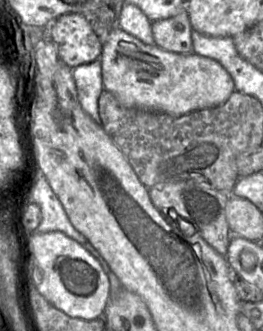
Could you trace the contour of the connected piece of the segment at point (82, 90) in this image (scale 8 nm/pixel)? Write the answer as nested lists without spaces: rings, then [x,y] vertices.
[[[101,60],[73,68],[72,75],[81,108],[96,124],[102,126],[98,110],[98,99],[104,90]]]

